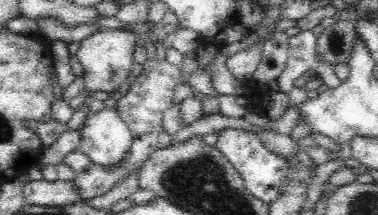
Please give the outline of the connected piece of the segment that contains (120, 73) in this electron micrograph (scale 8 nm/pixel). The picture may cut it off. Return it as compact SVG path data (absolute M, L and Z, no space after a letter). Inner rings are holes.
M107 28L80 41L75 59L83 67L84 88L87 92L100 90L108 93L126 82L125 78L136 69L133 59L135 39L136 35L130 31Z

